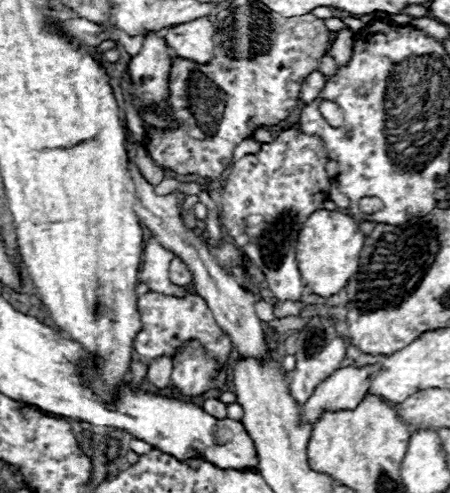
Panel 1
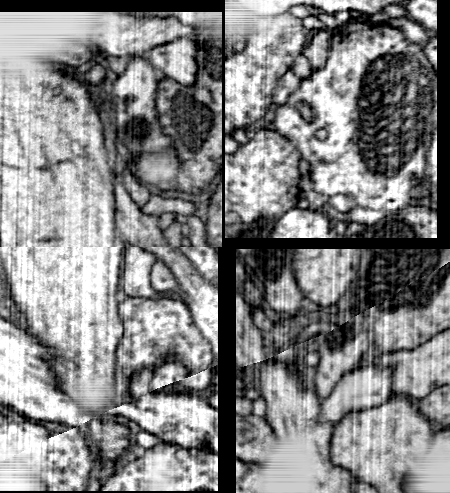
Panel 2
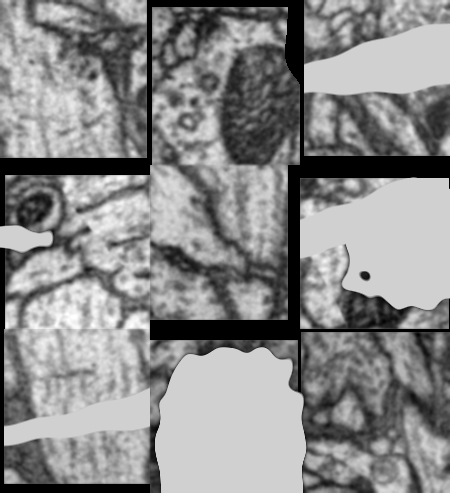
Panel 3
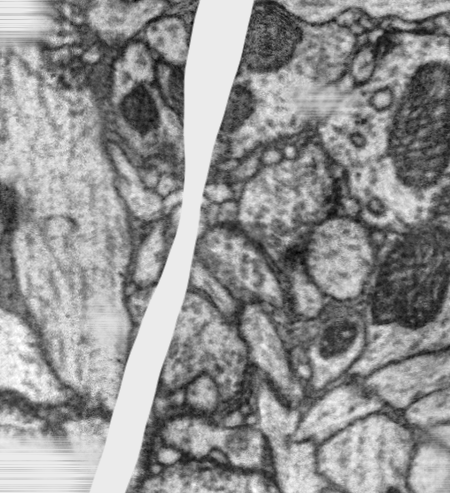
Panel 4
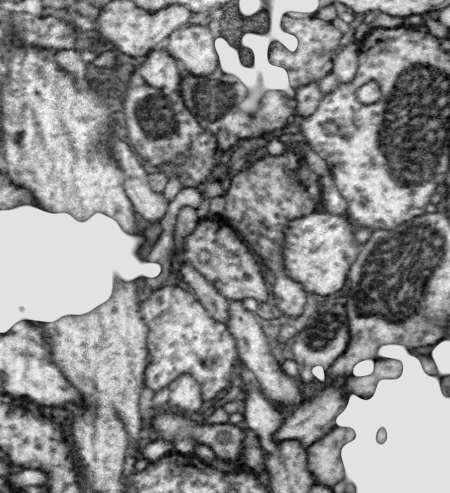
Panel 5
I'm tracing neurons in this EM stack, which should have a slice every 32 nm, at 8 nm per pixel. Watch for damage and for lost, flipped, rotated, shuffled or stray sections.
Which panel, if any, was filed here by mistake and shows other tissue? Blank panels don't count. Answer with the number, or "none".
none

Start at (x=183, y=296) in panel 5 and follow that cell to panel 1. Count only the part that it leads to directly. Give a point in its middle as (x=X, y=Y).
(x=168, y=323)

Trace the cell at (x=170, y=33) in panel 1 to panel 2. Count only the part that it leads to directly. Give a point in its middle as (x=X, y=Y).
(x=178, y=61)

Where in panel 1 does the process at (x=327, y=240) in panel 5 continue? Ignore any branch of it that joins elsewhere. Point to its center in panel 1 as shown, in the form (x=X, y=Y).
(x=328, y=249)

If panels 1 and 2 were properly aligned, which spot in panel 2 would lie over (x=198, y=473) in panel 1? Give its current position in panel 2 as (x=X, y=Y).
(x=202, y=464)

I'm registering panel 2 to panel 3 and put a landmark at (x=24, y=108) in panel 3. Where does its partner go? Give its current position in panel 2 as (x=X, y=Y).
(x=8, y=144)

